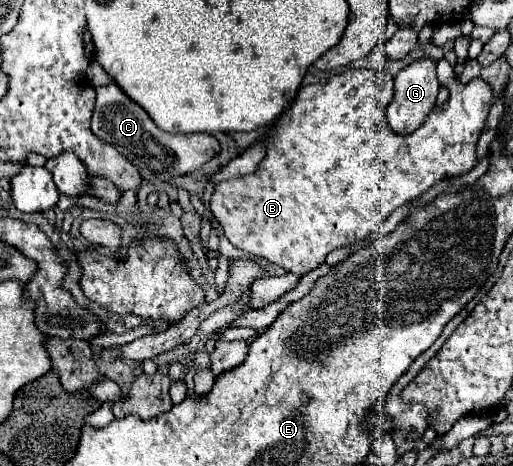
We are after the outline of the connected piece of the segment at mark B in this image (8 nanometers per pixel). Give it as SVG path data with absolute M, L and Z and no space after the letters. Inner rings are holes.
M441 59L437 62L437 77L441 85L450 89L450 97L448 101L442 105L442 107L434 107L426 121L422 123L422 127L418 127L416 131L412 131L410 135L398 135L390 129L388 121L386 121L386 109L392 101L392 95L394 95L394 81L393 76L388 71L378 71L378 69L348 69L346 73L340 73L340 75L334 75L328 83L314 83L314 85L308 85L308 87L302 87L294 99L294 103L288 107L288 111L282 113L282 117L276 121L276 135L272 139L272 143L268 145L266 149L266 157L264 161L258 165L258 169L252 173L252 175L246 175L246 177L236 177L236 179L228 179L224 183L218 183L214 187L214 193L212 193L212 199L210 199L210 209L214 213L214 217L222 223L222 229L224 229L224 235L228 237L228 241L242 249L242 251L248 251L256 257L262 257L266 259L270 265L276 265L276 267L282 267L284 271L288 273L294 273L294 275L304 275L312 269L316 269L318 265L322 265L326 261L326 255L342 245L350 245L354 241L360 241L364 239L368 233L374 233L378 231L378 227L390 217L390 213L420 197L424 191L428 191L434 183L442 181L442 179L448 179L448 177L458 177L458 175L464 175L468 173L476 163L478 163L478 155L476 155L476 143L478 143L478 137L484 129L484 123L486 123L486 117L488 117L488 111L490 111L490 105L492 105L492 87L488 81L484 81L482 77L474 77L472 81L468 83L458 83L454 68L446 61Z

